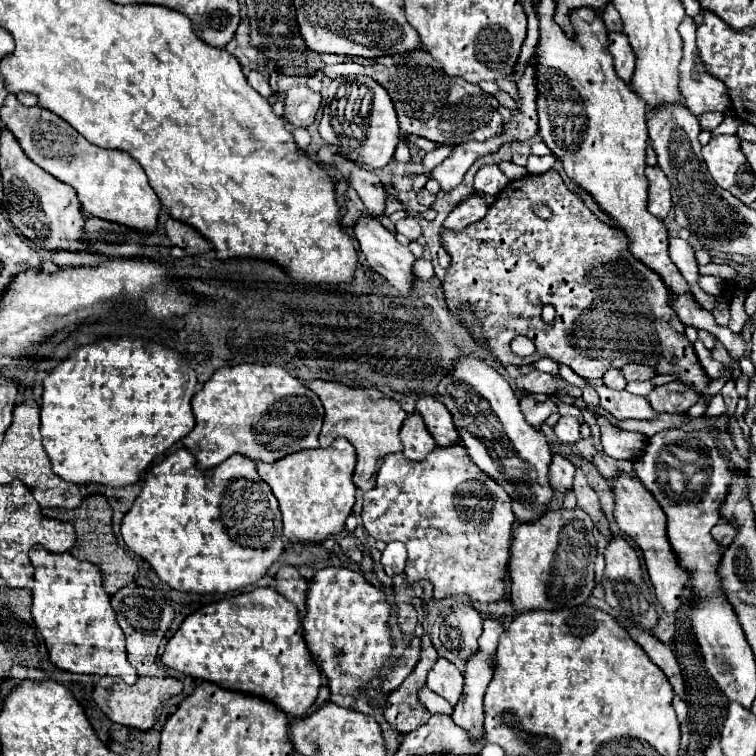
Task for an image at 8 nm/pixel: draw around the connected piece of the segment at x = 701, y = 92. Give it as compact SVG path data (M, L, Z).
M684 16L678 26L678 32L684 40L684 56L680 62L680 92L684 92L686 108L694 116L700 116L710 110L728 110L732 102L728 100L724 84L706 72L698 56L694 20L690 16Z

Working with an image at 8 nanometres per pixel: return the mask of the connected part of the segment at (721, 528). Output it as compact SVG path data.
M722 520L720 524L716 524L716 526L712 528L712 536L714 536L716 542L720 542L722 548L728 548L728 544L732 544L732 540L734 540L734 536L736 536L736 530L738 530L736 524Z

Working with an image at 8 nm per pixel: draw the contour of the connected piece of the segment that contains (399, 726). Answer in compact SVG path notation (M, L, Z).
M424 634L420 660L412 670L412 676L408 676L402 682L402 686L394 690L386 700L384 718L402 736L420 728L430 718L430 712L418 700L418 690L426 684L426 674L432 668L432 664L436 664L436 660L438 660L438 654L430 642L430 636Z

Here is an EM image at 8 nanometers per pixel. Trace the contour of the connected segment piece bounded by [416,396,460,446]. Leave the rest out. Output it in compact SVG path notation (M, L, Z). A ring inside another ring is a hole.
M424 396L418 400L416 410L424 418L424 422L426 422L430 434L434 436L434 440L438 442L438 446L460 442L458 430L452 422L452 414L448 412L448 408L442 402L438 402L432 396Z

